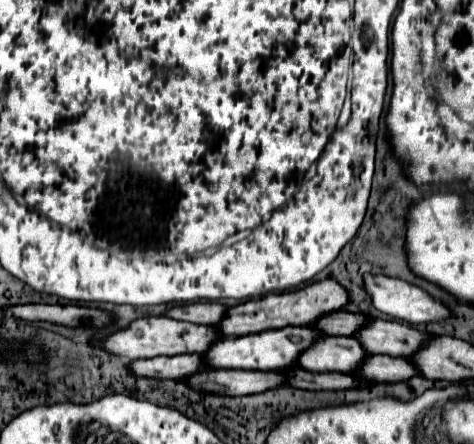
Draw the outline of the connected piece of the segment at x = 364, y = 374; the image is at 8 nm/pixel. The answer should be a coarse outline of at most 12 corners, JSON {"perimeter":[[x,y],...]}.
{"perimeter":[[368,356],[356,376],[404,382],[420,372],[410,360]]}

